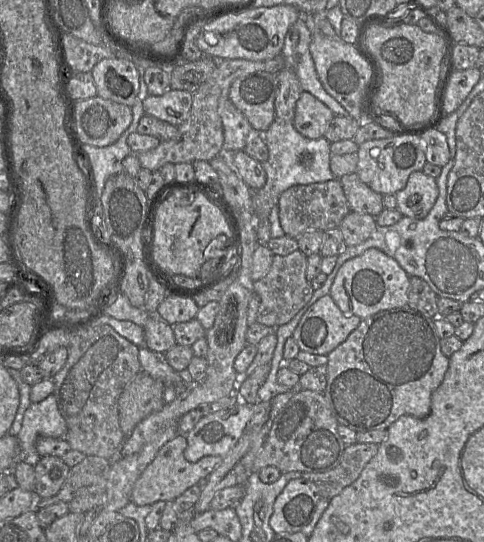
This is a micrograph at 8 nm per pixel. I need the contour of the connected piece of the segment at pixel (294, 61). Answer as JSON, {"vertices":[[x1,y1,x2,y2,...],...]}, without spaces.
{"vertices":[[298,19,285,37,282,49,285,66,295,72,303,91,311,93,329,107,335,115,348,117,346,109,324,89,318,77,309,50,311,40,311,31,302,19]]}

